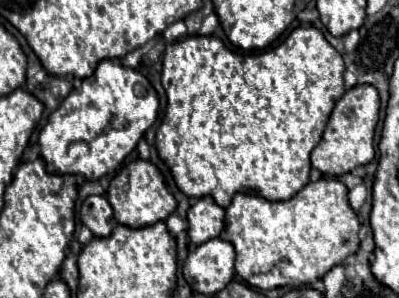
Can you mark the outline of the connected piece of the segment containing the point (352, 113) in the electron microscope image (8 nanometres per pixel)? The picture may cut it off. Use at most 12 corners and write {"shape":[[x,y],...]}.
{"shape":[[379,94],[337,100],[311,166],[343,176],[373,160]]}

